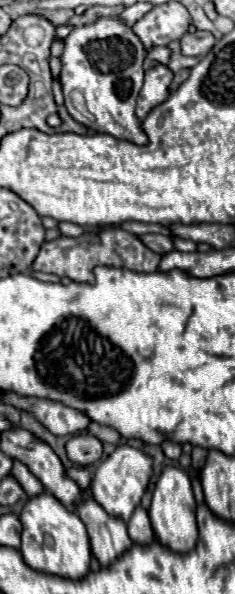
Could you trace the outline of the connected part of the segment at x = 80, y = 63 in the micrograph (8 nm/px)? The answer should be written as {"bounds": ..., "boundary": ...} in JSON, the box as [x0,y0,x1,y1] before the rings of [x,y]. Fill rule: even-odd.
{"bounds":[60,17,148,145],"boundary":[[[102,17],[90,25],[74,27],[70,35],[64,39],[64,49],[60,55],[62,61],[60,83],[66,99],[66,109],[72,115],[72,119],[92,131],[108,133],[116,139],[126,139],[144,145],[148,139],[140,129],[138,117],[134,115],[136,99],[144,83],[144,67],[142,67],[144,59],[146,59],[146,47],[136,37],[134,29],[126,25],[126,21],[120,17]],[[72,89],[82,91],[88,115],[82,115],[72,107],[73,104],[68,99],[68,93]]]}

